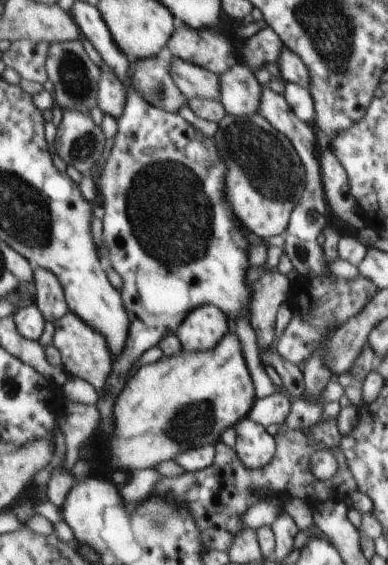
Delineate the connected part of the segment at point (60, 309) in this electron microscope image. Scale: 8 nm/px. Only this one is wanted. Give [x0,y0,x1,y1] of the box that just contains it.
[34,267,70,324]

